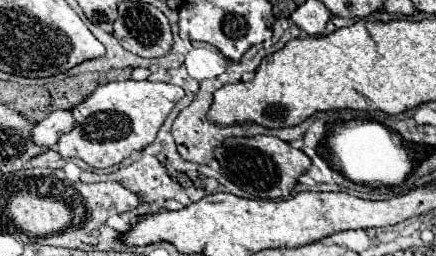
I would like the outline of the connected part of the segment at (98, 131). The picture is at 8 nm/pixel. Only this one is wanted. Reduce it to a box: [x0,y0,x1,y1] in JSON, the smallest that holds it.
[56,80,184,170]

